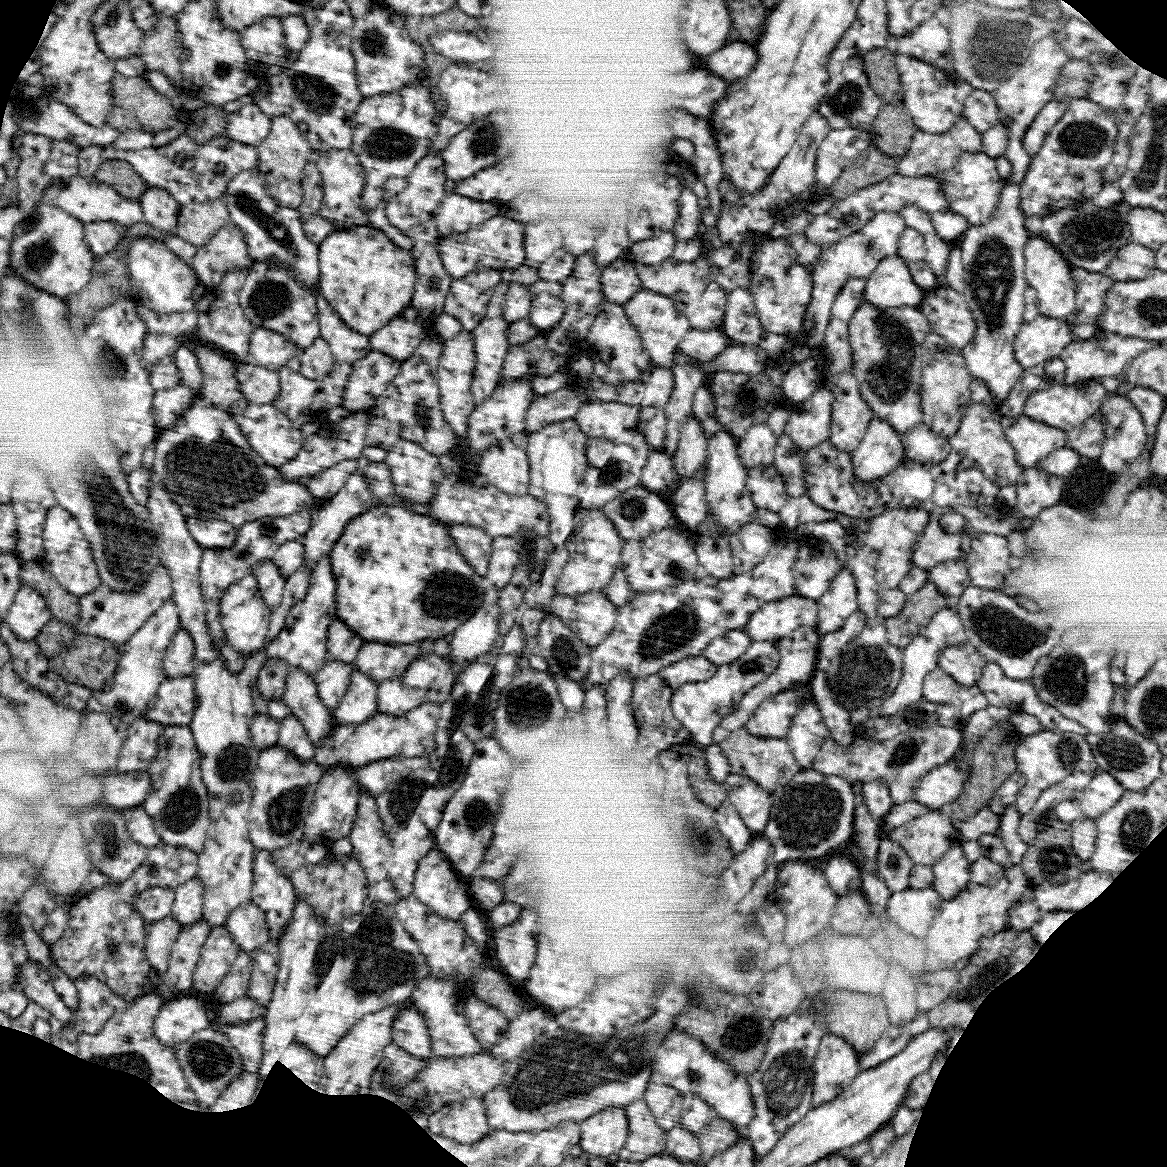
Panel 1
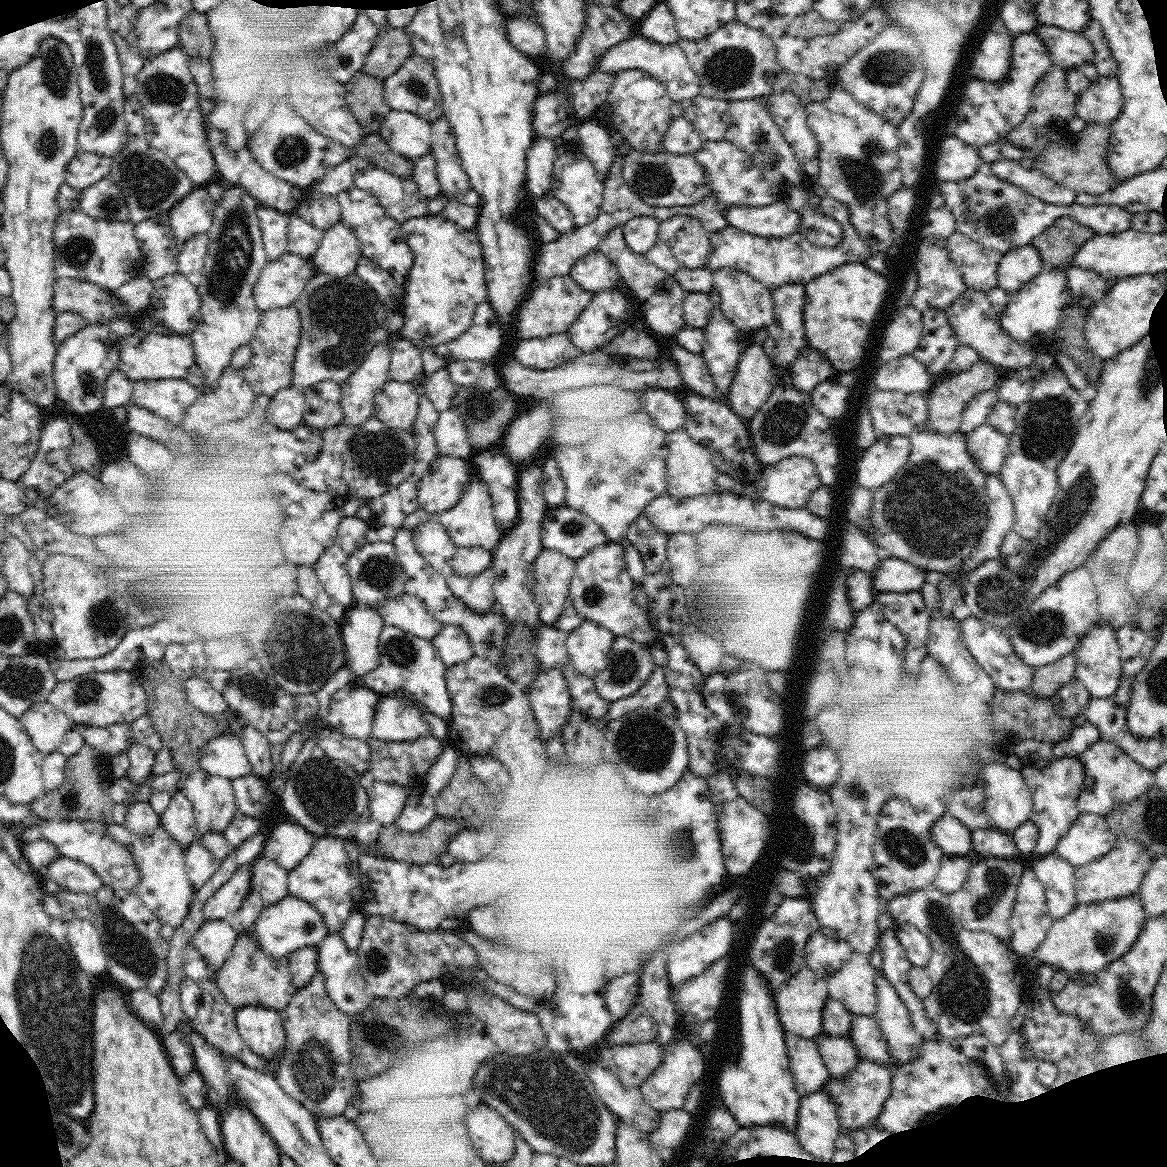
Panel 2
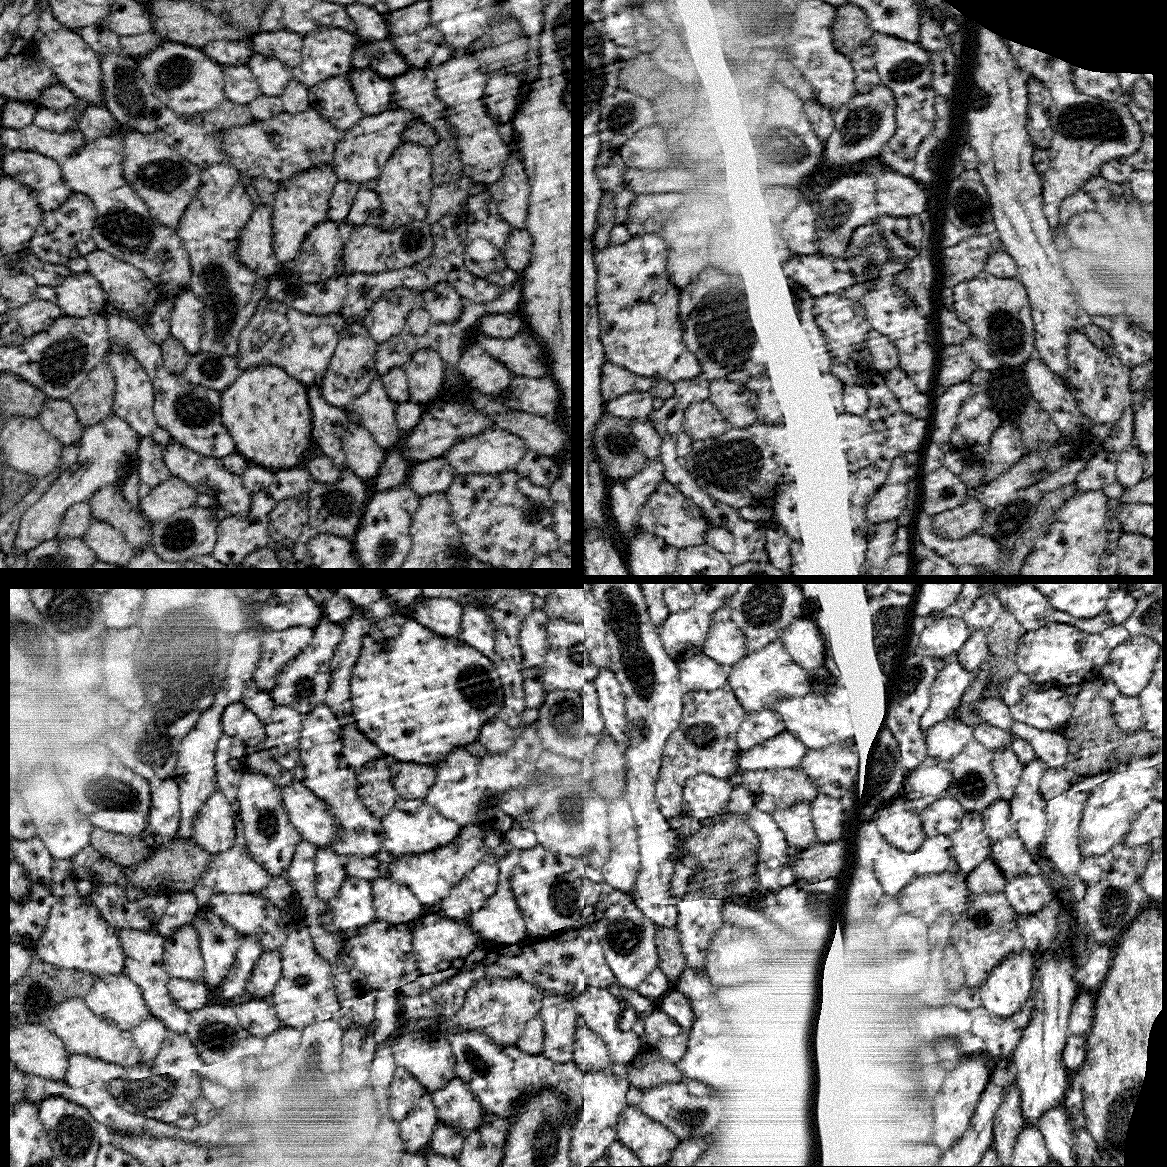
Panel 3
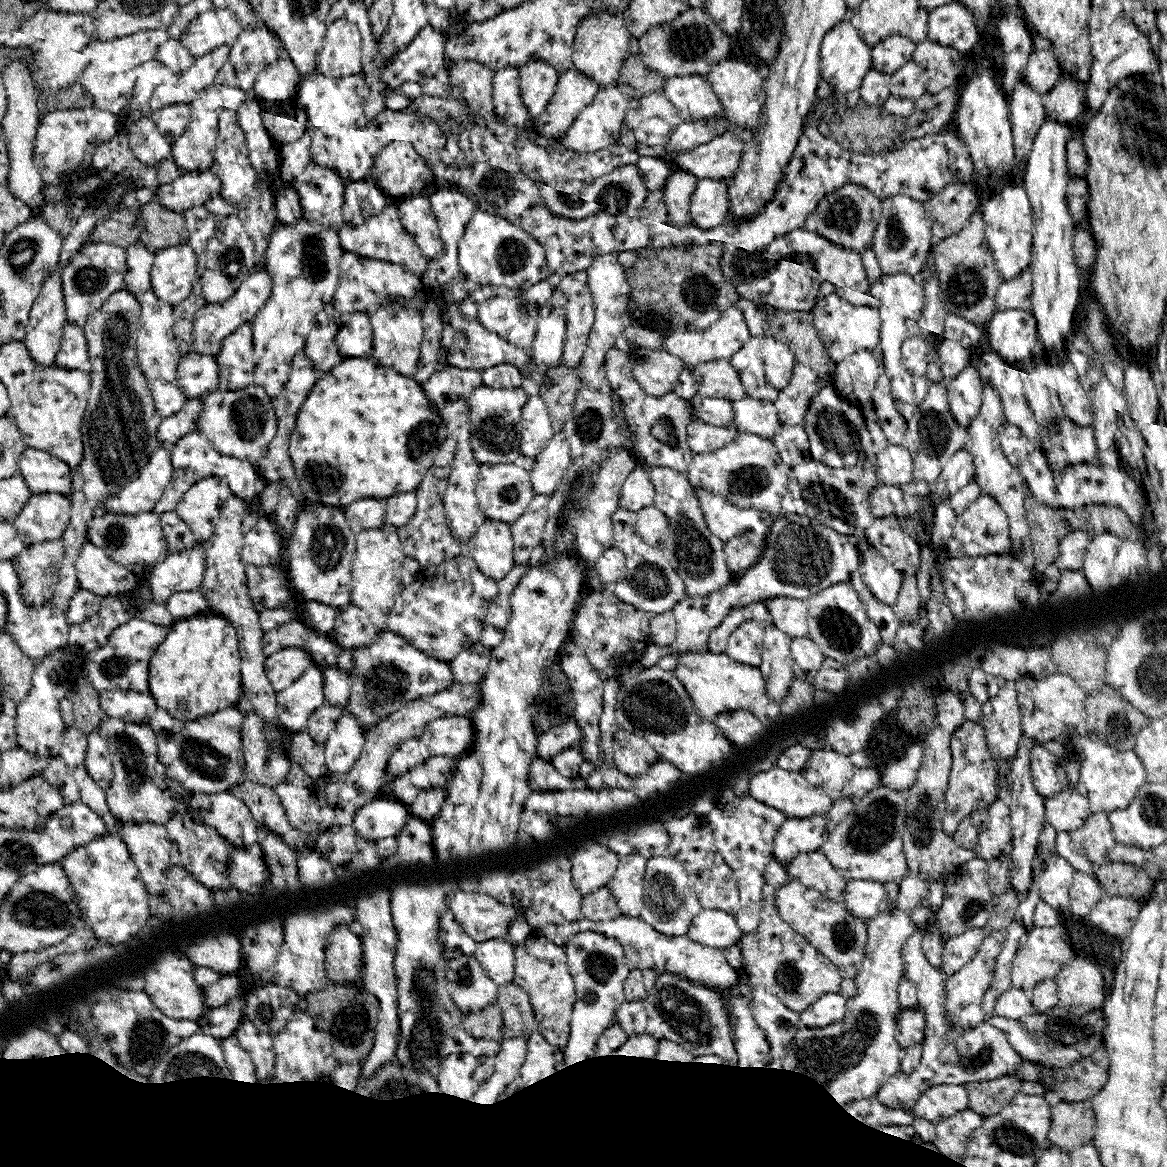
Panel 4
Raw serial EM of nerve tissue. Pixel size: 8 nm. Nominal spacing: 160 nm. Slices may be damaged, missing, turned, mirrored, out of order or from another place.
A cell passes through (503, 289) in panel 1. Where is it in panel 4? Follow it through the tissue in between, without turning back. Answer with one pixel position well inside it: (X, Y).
(294, 704)

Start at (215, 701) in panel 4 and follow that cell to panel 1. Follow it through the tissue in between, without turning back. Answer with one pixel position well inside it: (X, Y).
(366, 278)

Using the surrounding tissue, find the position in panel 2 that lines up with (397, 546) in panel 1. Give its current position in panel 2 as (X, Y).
(796, 564)

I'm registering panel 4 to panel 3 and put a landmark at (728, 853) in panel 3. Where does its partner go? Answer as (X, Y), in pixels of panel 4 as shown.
(681, 313)

